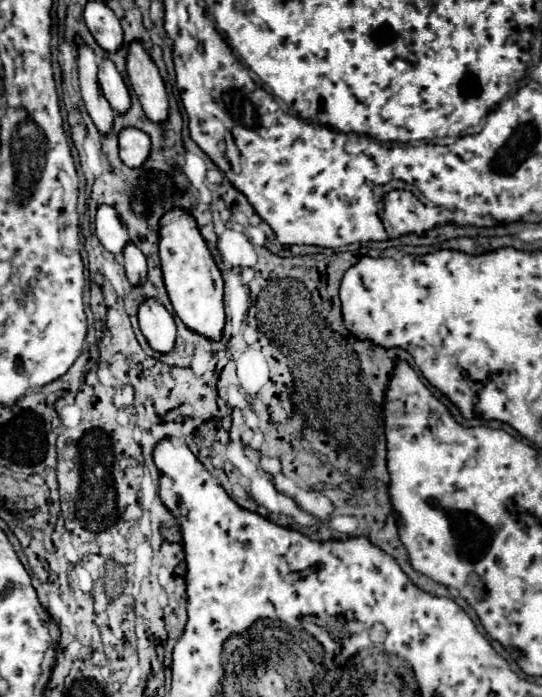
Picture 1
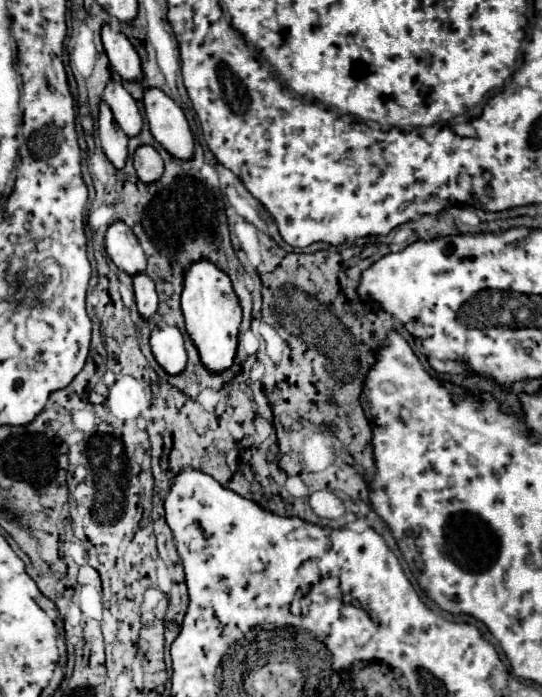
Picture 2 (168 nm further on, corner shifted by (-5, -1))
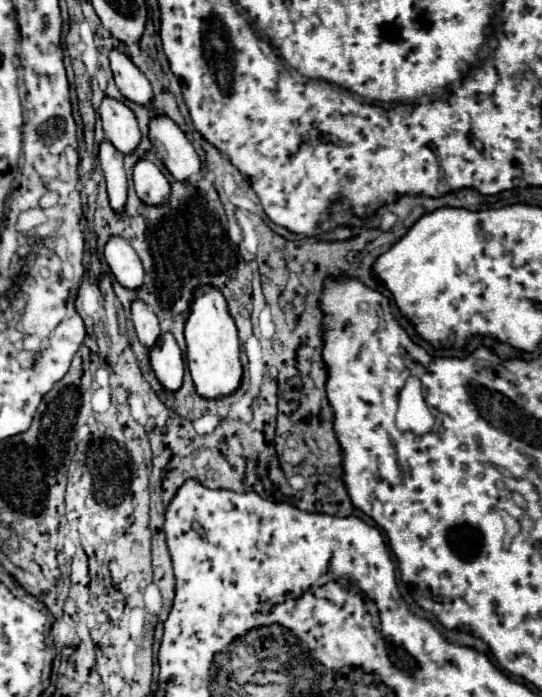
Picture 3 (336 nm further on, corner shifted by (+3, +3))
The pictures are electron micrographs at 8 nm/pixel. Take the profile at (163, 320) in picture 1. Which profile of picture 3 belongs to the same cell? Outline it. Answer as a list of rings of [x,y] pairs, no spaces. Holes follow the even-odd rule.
[[[162,333],[158,345],[150,351],[152,369],[166,391],[178,391],[184,377],[182,351],[170,333]]]

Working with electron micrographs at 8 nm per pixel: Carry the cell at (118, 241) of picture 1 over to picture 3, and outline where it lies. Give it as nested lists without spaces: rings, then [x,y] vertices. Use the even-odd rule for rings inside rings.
[[[112,237],[106,243],[104,249],[104,257],[110,265],[112,275],[116,277],[116,281],[132,291],[138,291],[142,281],[144,281],[144,269],[142,269],[142,261],[140,257],[134,253],[134,249],[130,247],[128,241],[120,239],[120,237]]]

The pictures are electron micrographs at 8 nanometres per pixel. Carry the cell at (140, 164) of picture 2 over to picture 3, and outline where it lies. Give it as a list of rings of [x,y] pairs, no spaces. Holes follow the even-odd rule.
[[[138,161],[134,167],[134,187],[146,205],[162,205],[170,195],[170,183],[150,161]]]

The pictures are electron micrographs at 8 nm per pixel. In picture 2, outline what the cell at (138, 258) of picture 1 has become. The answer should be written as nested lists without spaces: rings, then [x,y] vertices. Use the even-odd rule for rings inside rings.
[[[148,273],[134,275],[134,291],[136,291],[136,305],[138,305],[140,315],[150,319],[156,313],[158,295],[156,295],[154,281],[148,277]]]

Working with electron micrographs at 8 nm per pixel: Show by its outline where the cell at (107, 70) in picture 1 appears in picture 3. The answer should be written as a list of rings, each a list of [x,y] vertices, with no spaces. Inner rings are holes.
[[[104,99],[100,105],[100,119],[104,127],[104,137],[122,155],[134,153],[140,143],[140,129],[134,113],[116,99]]]

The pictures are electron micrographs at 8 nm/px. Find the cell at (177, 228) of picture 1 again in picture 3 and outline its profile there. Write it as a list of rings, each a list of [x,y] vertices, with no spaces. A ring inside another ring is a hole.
[[[210,285],[198,287],[194,291],[194,301],[190,305],[190,317],[186,321],[186,345],[188,345],[188,369],[194,379],[196,391],[206,399],[222,399],[232,395],[240,387],[242,365],[240,365],[240,345],[234,319],[228,313],[222,293]]]

